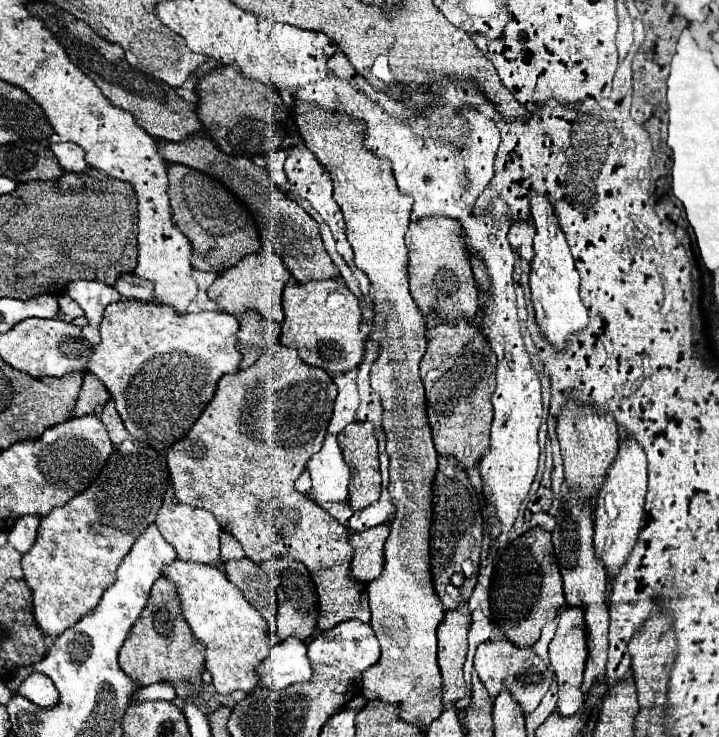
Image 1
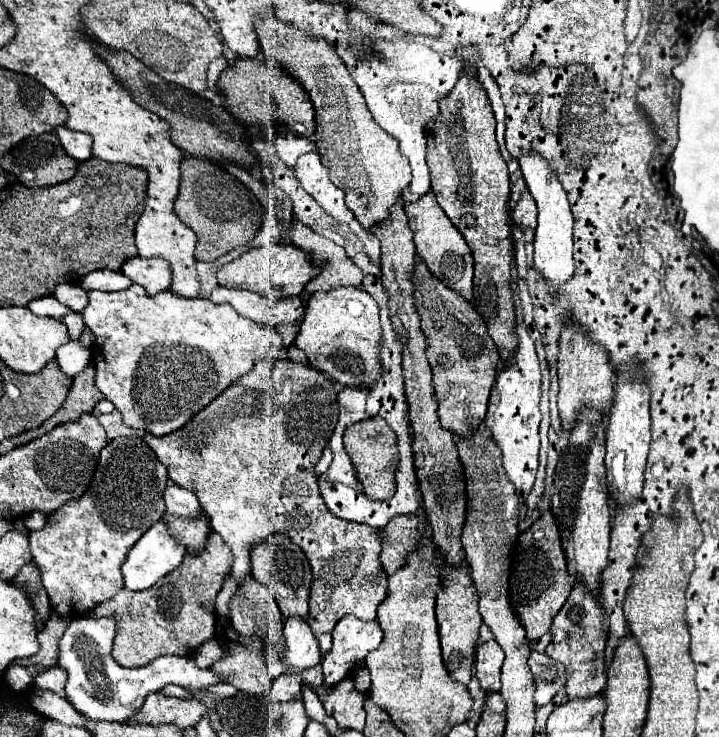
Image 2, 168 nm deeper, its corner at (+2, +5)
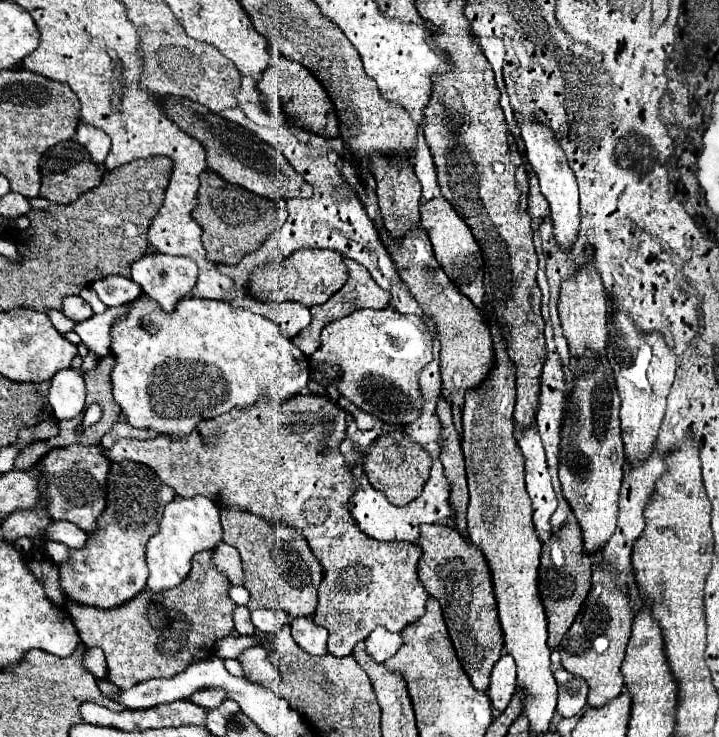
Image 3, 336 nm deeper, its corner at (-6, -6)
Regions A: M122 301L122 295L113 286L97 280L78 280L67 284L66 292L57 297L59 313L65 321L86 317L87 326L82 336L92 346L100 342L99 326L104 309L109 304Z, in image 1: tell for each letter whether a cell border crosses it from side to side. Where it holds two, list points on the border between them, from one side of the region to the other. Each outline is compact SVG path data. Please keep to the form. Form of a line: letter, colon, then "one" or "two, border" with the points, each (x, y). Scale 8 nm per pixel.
A: two, border (64, 293), (79, 307), (83, 316)

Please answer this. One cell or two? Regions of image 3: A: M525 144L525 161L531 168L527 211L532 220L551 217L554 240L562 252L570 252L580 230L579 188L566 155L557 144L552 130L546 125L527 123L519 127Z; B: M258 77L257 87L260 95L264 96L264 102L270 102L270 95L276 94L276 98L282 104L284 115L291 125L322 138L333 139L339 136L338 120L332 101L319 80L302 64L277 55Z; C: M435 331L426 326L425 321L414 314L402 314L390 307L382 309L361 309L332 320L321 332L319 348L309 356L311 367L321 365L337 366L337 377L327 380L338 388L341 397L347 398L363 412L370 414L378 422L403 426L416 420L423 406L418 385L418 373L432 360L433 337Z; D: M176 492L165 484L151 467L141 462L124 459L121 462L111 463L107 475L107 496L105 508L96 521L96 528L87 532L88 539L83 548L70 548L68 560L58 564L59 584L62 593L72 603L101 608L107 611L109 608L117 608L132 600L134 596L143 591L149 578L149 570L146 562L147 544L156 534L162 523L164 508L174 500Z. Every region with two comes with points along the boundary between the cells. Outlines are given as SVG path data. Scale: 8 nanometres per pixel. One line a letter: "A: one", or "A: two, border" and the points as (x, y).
A: two, border (531, 171), (538, 181), (538, 187), (542, 196), (547, 201), (549, 215)
B: one
C: one
D: one

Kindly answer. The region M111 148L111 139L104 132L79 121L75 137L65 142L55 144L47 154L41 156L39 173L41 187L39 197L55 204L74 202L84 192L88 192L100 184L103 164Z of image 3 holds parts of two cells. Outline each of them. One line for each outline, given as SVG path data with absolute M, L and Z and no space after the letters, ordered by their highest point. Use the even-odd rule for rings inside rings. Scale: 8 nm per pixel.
M79 121L75 137L80 147L88 152L92 162L103 166L111 148L111 139L104 132Z
M75 138L55 144L40 159L41 187L39 197L55 204L74 202L84 192L88 192L100 184L103 171L104 167L94 164L88 152L80 147Z

